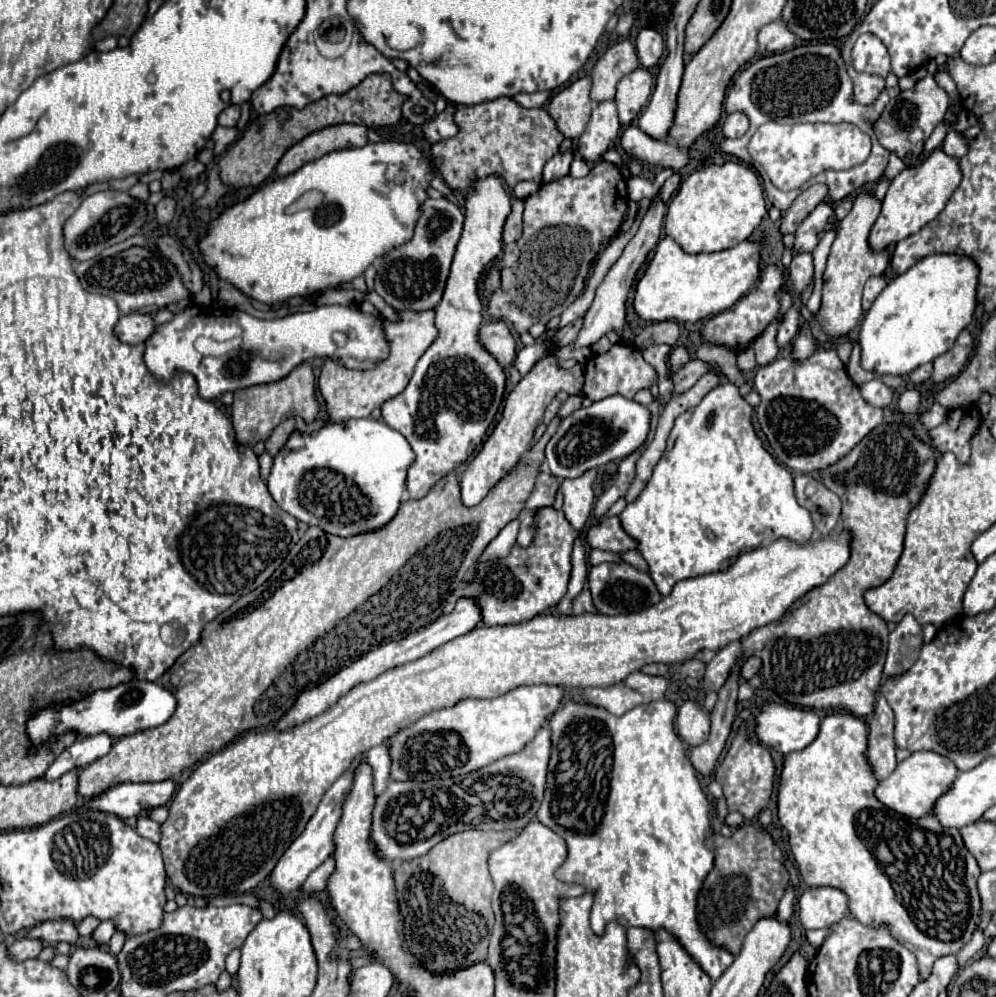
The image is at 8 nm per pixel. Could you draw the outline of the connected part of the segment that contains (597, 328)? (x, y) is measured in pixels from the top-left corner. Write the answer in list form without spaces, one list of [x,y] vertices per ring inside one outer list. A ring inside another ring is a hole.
[[[654,202],[652,208],[646,212],[638,232],[632,236],[632,240],[628,242],[628,246],[624,248],[622,256],[616,260],[616,264],[608,270],[606,278],[602,280],[602,284],[596,290],[594,302],[590,306],[590,310],[584,316],[584,326],[578,332],[576,338],[576,346],[592,346],[594,342],[598,342],[602,336],[606,336],[608,332],[618,332],[626,326],[626,300],[628,300],[628,292],[632,290],[636,272],[640,270],[640,266],[646,262],[650,250],[658,244],[660,238],[660,230],[662,230],[662,220],[666,214],[666,204],[662,202]]]

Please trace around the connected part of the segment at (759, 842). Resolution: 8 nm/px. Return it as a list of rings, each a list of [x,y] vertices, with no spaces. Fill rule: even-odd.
[[[742,824],[732,836],[712,834],[706,846],[714,854],[714,868],[698,892],[696,920],[714,946],[736,956],[754,924],[762,918],[776,916],[778,902],[788,886],[788,870],[780,848],[758,824]]]

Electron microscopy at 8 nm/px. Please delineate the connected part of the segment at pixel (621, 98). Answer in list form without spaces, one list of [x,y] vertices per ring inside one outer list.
[[[636,68],[630,74],[626,74],[618,82],[618,92],[616,92],[616,106],[620,114],[620,124],[628,126],[634,122],[642,106],[648,102],[648,96],[652,94],[654,88],[654,78],[646,68]]]

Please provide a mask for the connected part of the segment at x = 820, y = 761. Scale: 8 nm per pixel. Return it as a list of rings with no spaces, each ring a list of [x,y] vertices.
[[[832,712],[828,716],[822,718],[820,722],[820,732],[818,736],[814,738],[812,744],[808,744],[804,750],[798,750],[798,752],[790,752],[784,756],[784,764],[782,764],[782,774],[780,774],[780,784],[778,784],[778,820],[780,824],[788,830],[790,834],[790,848],[792,848],[792,856],[794,856],[794,862],[798,864],[798,872],[802,876],[802,880],[808,884],[808,886],[834,886],[834,888],[840,888],[846,896],[848,896],[848,908],[850,908],[850,914],[860,920],[862,924],[870,924],[870,926],[878,926],[878,924],[888,924],[890,930],[892,930],[892,936],[904,944],[906,948],[910,948],[916,958],[918,958],[918,966],[920,966],[920,976],[926,978],[930,974],[930,968],[934,964],[934,960],[938,956],[944,956],[944,954],[954,954],[958,950],[962,950],[972,934],[974,934],[974,926],[978,922],[978,916],[980,916],[980,896],[978,896],[978,890],[976,890],[976,880],[980,876],[980,866],[976,862],[976,858],[966,850],[962,838],[960,838],[960,832],[956,828],[942,828],[938,824],[938,820],[934,820],[934,816],[930,818],[918,818],[918,820],[910,820],[888,810],[882,802],[876,800],[874,796],[874,788],[876,788],[876,780],[870,772],[870,766],[866,764],[866,758],[864,758],[864,750],[866,750],[866,744],[868,744],[868,738],[866,738],[866,724],[852,716],[850,712]]]

